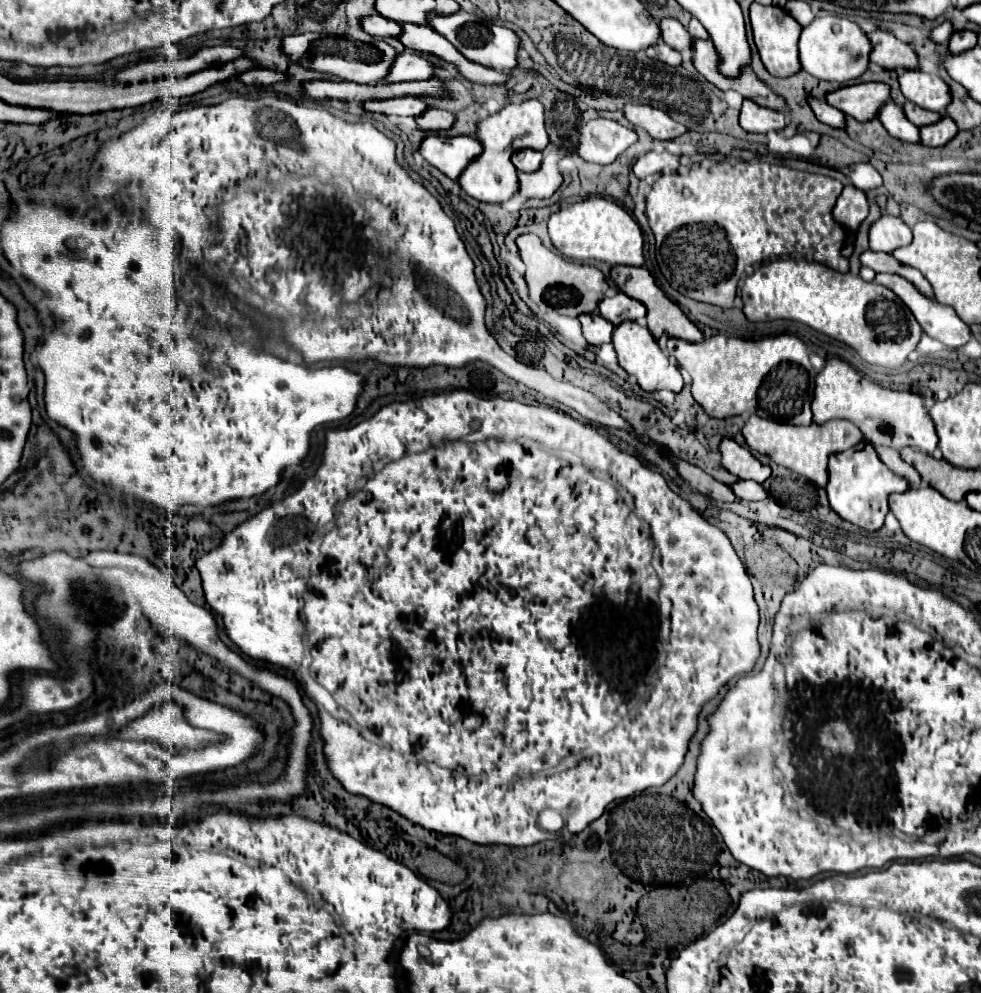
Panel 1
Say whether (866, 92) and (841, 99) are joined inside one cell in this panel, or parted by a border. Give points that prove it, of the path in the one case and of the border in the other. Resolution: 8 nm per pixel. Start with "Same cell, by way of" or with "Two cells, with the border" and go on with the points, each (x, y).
Same cell, by way of (853, 94)

